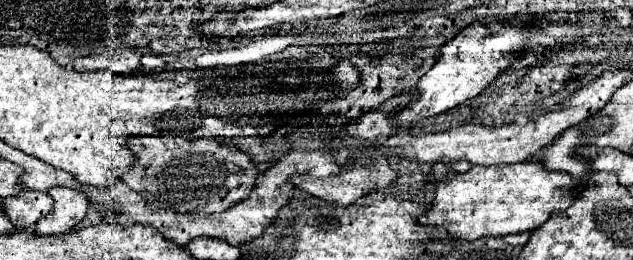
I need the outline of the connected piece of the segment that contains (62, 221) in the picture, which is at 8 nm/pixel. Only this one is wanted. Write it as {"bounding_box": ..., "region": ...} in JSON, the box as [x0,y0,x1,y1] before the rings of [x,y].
{"bounding_box":[35,189,87,237],"region":[[[51,189],[49,193],[55,201],[53,211],[43,217],[35,225],[37,237],[49,237],[49,235],[65,235],[75,229],[75,225],[87,215],[87,199],[83,193],[75,193],[71,189]]]}

